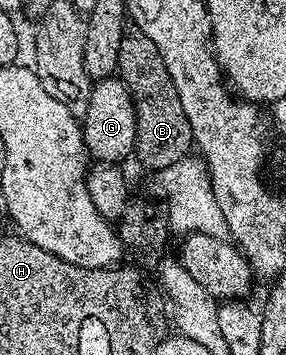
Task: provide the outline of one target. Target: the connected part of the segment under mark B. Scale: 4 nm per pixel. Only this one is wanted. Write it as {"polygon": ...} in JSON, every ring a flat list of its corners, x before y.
{"polygon":[[131,30,122,39,117,74,125,81,130,96,134,98,134,112,138,118,134,146,136,159,139,159,150,173,157,173,168,169,168,165,176,165,176,161,187,158,195,146,192,125,188,117,184,117,180,93,176,93,176,85,172,85,172,77,168,77,168,69,164,69,164,61,156,45,148,41,142,31]]}

